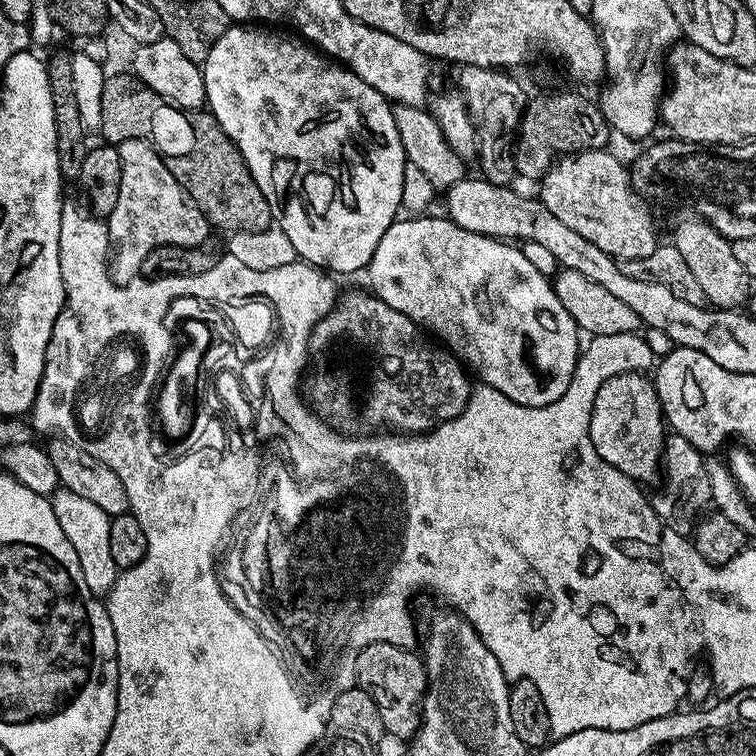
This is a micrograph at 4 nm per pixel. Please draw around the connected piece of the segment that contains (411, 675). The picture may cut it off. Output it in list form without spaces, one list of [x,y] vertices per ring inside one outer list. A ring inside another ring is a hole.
[[[365,643],[356,656],[356,662],[357,685],[364,688],[370,698],[374,698],[374,706],[378,706],[378,714],[382,714],[384,727],[407,741],[420,728],[420,706],[424,690],[428,686],[428,676],[424,672],[423,659],[417,653],[415,656],[414,653],[407,652],[405,648],[394,643]]]

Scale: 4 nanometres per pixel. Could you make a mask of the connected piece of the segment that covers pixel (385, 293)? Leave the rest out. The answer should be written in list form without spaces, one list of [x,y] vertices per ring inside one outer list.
[[[416,214],[411,218],[397,219],[396,223],[388,227],[386,234],[382,234],[382,240],[378,242],[366,269],[366,277],[368,276],[369,282],[372,283],[371,291],[382,302],[386,302],[386,306],[406,314],[406,318],[410,318],[415,324],[420,325],[421,329],[431,333],[447,351],[467,365],[473,373],[476,371],[480,375],[478,378],[480,384],[489,384],[494,390],[506,394],[506,398],[531,408],[547,408],[556,400],[560,400],[562,394],[566,394],[566,390],[570,386],[570,378],[574,374],[576,363],[580,358],[582,333],[577,328],[574,318],[570,318],[570,314],[566,314],[566,308],[562,306],[562,302],[558,302],[553,281],[539,273],[515,243],[498,240],[494,236],[474,234],[474,230],[462,230],[453,220],[447,219],[443,215],[440,215],[441,217],[432,215]]]

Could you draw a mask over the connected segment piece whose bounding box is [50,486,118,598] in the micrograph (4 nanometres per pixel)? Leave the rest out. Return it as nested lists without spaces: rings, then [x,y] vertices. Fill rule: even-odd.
[[[63,486],[56,489],[50,497],[54,518],[58,518],[58,526],[62,526],[62,534],[70,538],[70,546],[74,546],[74,554],[78,554],[78,566],[82,566],[82,578],[86,578],[86,586],[94,595],[104,598],[114,586],[118,569],[113,556],[110,555],[110,522],[112,517],[106,514],[95,502],[82,498],[82,494],[74,494],[74,490]]]

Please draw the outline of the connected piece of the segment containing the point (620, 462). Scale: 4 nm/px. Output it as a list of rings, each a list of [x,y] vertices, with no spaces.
[[[627,372],[602,382],[598,394],[594,394],[588,431],[590,442],[594,442],[594,450],[598,450],[601,461],[641,485],[661,475],[666,439],[664,410],[656,393],[656,385],[646,377],[644,372]]]

